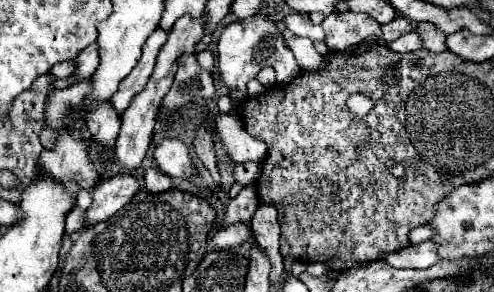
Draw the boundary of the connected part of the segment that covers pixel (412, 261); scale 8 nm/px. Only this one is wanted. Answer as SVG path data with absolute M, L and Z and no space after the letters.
M424 241L416 247L404 247L400 249L400 253L388 253L388 257L384 257L384 263L396 269L428 269L438 259L440 257L436 253L436 243Z

